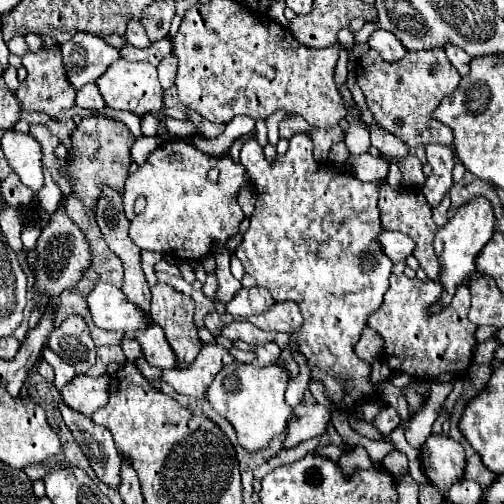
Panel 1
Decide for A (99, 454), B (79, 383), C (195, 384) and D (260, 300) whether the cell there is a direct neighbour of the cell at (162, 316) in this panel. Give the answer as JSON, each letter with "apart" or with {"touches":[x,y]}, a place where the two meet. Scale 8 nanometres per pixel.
{"A":"apart","B":"apart","C":{"touches":[193,361]},"D":"apart"}

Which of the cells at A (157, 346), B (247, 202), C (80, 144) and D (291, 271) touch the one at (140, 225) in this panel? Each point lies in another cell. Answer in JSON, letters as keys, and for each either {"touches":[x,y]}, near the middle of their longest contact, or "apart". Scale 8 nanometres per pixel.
{"A":"apart","B":{"touches":[237,199]},"C":{"touches":[124,183]},"D":{"touches":[243,165]}}

